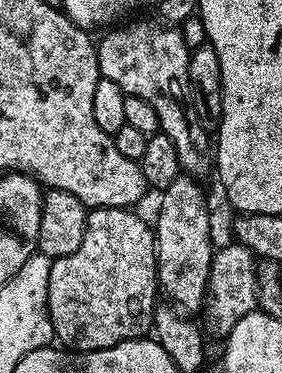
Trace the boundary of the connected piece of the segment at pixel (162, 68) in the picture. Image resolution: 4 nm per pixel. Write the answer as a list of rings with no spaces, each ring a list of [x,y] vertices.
[[[134,20],[123,28],[111,27],[105,33],[107,36],[96,44],[98,71],[101,78],[120,86],[125,95],[144,98],[144,102],[156,110],[159,129],[172,138],[182,172],[187,176],[203,178],[212,172],[212,136],[203,126],[192,102],[188,78],[191,49],[184,42],[181,27],[154,20]]]

